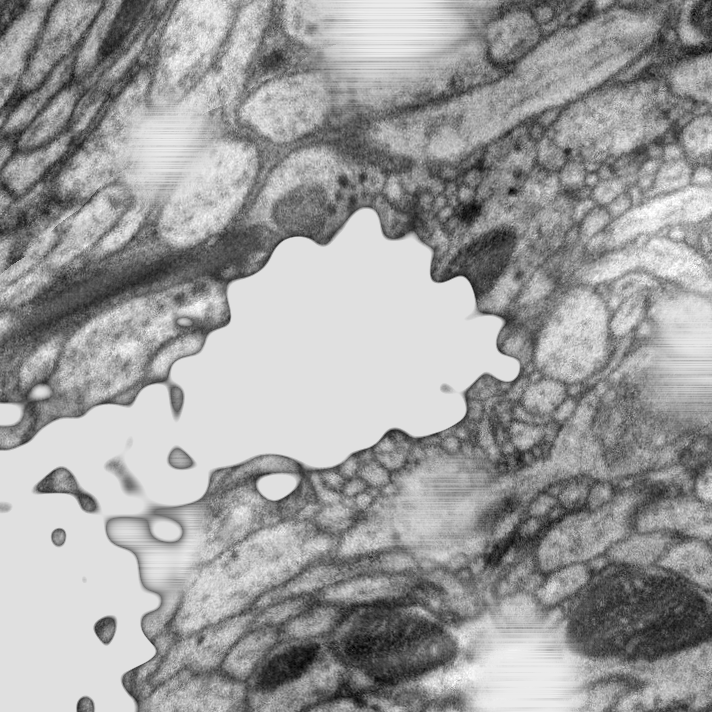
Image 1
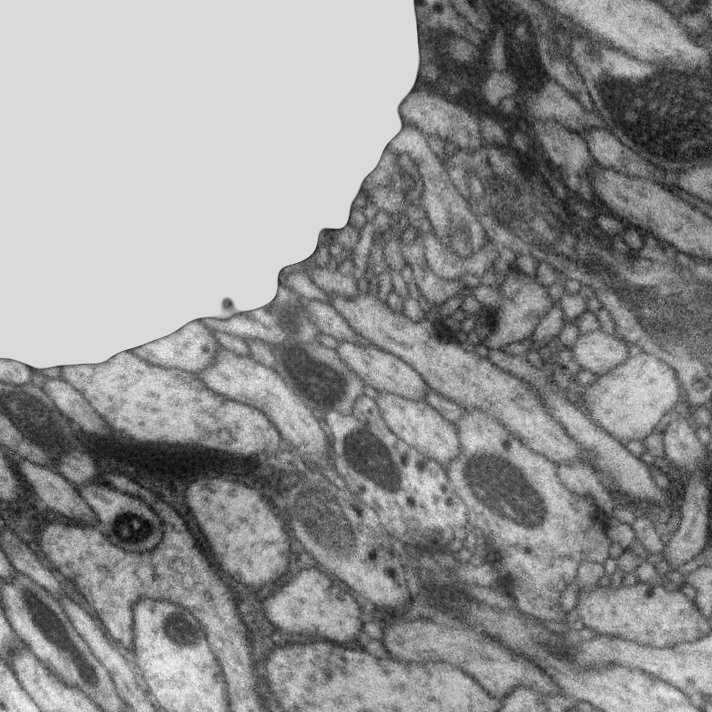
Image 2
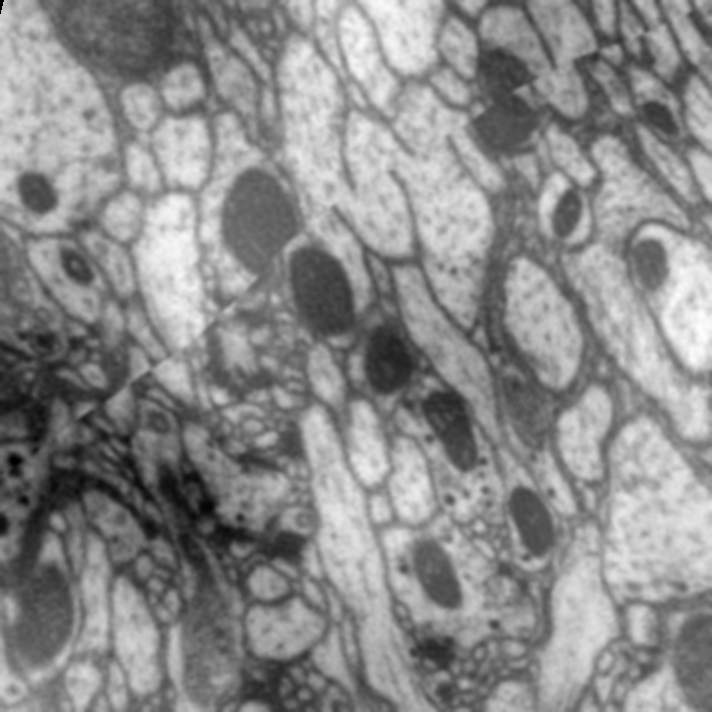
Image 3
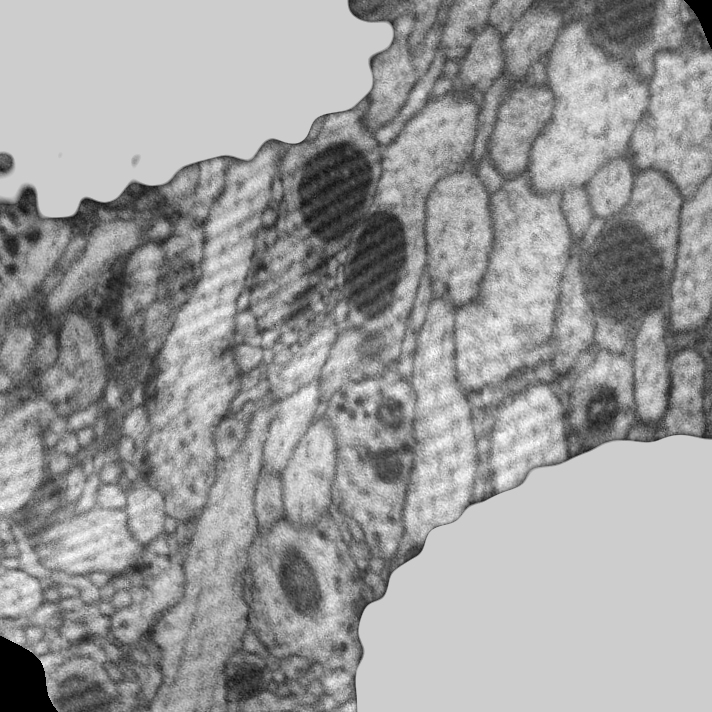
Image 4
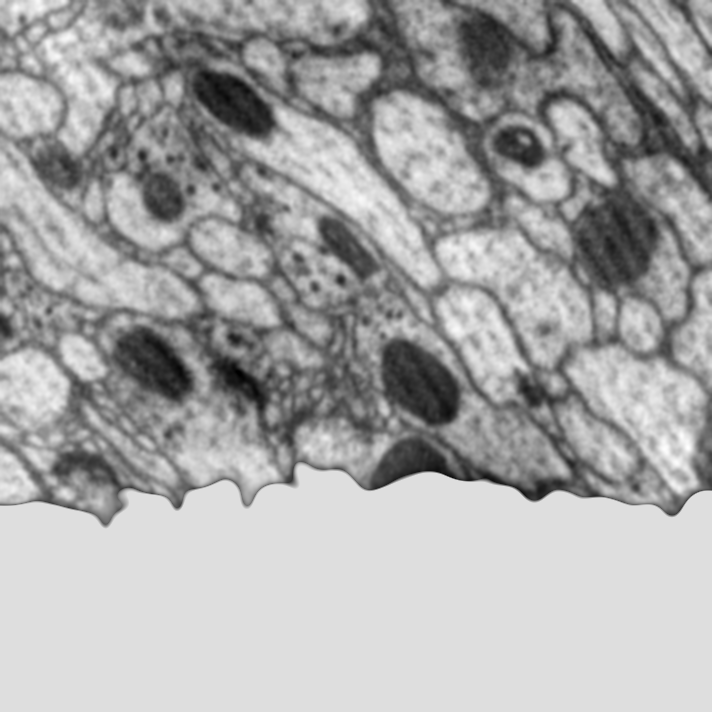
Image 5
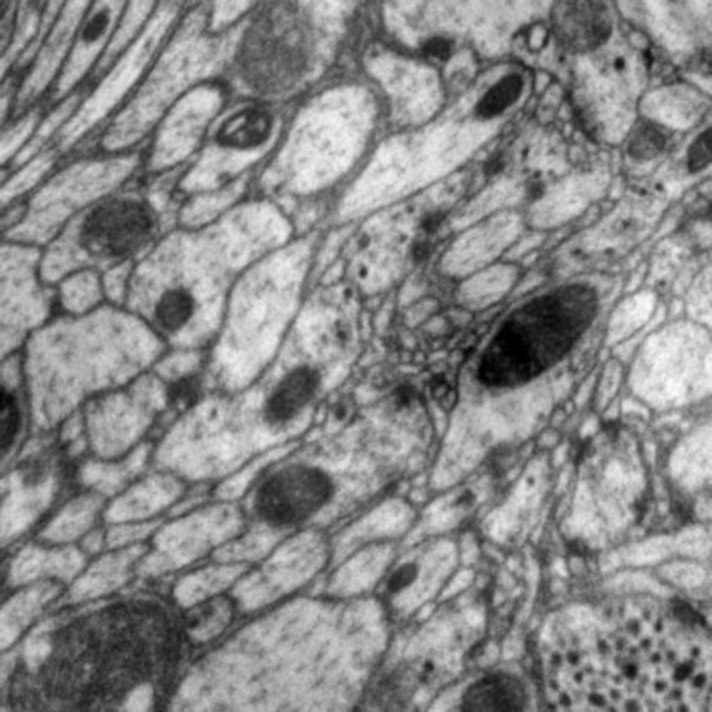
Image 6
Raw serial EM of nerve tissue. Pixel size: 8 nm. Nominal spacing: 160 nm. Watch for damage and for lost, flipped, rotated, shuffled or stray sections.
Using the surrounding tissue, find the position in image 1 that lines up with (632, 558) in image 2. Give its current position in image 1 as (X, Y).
(610, 179)

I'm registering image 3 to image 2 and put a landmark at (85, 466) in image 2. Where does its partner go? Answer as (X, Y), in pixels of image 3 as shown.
(522, 146)

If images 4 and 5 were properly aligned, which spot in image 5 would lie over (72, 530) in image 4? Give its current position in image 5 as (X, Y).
(24, 397)

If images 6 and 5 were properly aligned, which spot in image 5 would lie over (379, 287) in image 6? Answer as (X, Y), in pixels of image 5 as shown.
(324, 280)

